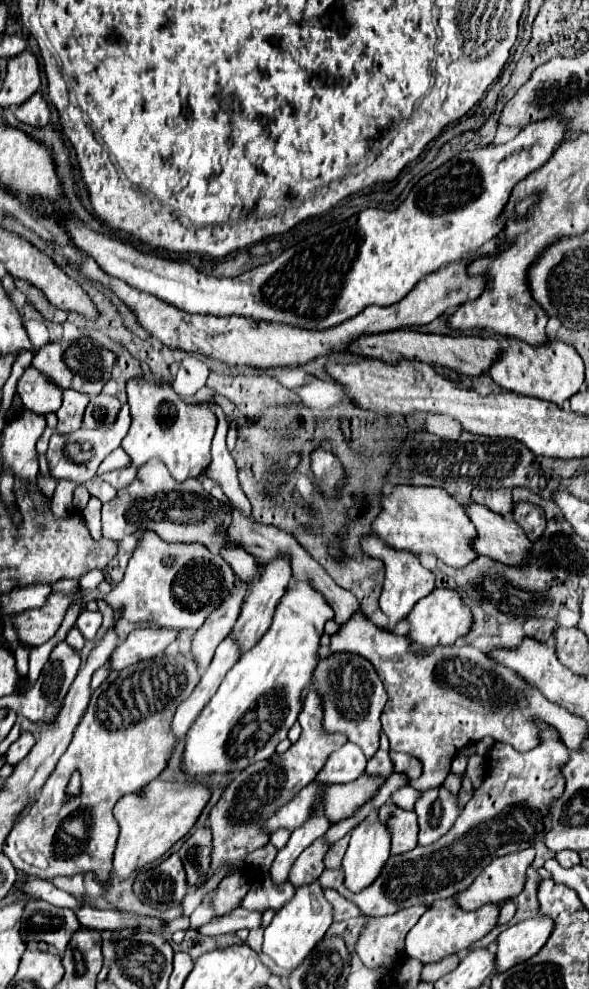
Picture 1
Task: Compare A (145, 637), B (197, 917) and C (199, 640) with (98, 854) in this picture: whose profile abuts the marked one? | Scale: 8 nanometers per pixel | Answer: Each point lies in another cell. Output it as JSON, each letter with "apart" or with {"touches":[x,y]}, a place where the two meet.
{"A":{"touches":[137,662]},"B":"apart","C":{"touches":[195,663]}}

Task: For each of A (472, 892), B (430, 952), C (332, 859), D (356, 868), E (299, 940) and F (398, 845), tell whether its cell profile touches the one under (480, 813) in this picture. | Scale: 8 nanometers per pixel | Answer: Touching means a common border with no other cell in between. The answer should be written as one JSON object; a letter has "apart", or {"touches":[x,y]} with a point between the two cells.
{"A":{"touches":[490,862]},"B":{"touches":[442,898]},"C":{"touches":[333,868]},"D":{"touches":[367,886]},"E":{"touches":[320,884]},"F":{"touches":[404,852]}}

